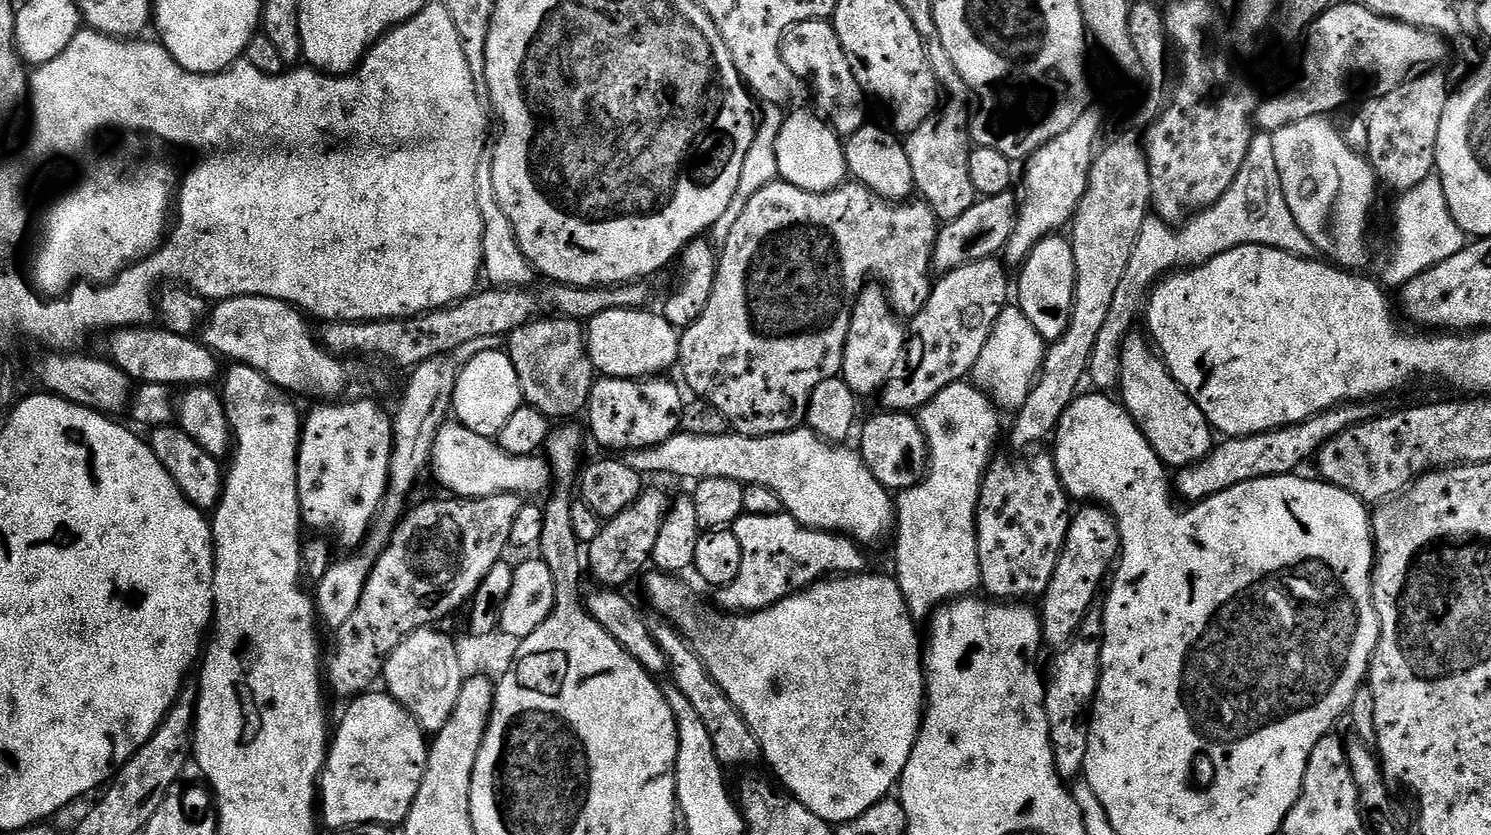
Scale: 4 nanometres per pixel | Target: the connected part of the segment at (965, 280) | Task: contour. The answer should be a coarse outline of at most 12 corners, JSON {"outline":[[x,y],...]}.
{"outline":[[999,259],[943,273],[878,393],[915,413],[971,373],[1009,303]]}

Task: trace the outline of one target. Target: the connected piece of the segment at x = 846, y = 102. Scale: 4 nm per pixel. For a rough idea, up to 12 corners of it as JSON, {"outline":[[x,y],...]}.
{"outline":[[828,20],[790,26],[782,62],[837,136],[865,127],[866,93]]}

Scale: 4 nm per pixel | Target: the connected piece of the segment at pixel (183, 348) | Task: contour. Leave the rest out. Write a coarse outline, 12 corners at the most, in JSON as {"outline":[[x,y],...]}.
{"outline":[[163,326],[107,333],[134,382],[208,386],[221,361]]}

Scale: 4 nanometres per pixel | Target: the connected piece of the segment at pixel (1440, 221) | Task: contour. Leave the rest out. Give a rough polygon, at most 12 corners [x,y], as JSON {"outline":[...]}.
{"outline":[[1447,204],[1396,212],[1384,276],[1395,286],[1454,258],[1466,233]]}

